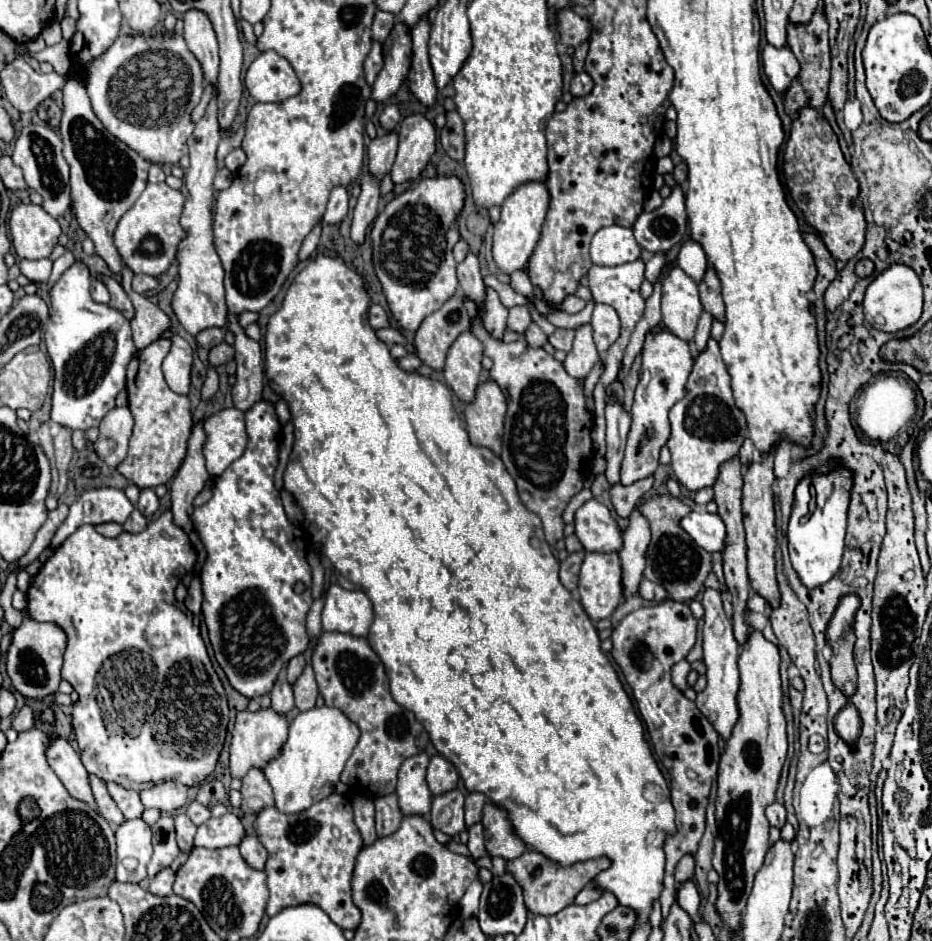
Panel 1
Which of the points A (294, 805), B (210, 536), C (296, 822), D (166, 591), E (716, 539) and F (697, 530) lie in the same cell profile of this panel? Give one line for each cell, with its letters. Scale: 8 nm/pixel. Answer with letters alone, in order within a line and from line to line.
A
B
C
D
E F

